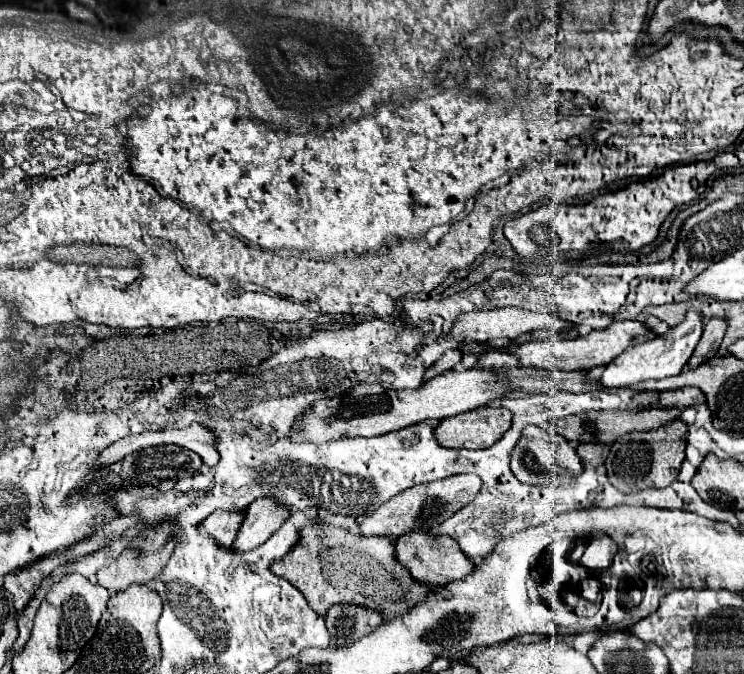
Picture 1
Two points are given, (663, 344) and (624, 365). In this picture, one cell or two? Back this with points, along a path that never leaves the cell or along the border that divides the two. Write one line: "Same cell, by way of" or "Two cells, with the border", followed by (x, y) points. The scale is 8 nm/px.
Same cell, by way of (646, 350)

